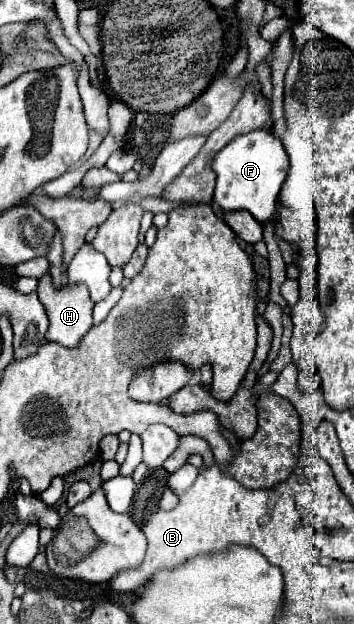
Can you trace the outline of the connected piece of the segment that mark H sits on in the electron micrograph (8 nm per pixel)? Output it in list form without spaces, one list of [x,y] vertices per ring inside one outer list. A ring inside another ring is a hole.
[[[43,276],[39,280],[39,300],[43,302],[45,308],[49,308],[49,330],[45,334],[47,342],[57,342],[61,346],[75,346],[85,334],[87,330],[93,326],[93,302],[85,290],[85,286],[67,286],[67,288],[53,288],[51,284],[51,276]]]

